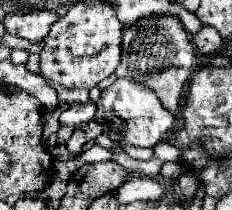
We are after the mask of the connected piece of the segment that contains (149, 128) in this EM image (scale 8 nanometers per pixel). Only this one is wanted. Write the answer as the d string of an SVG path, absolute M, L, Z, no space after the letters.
M117 78L109 88L101 92L95 120L103 126L103 132L113 140L113 144L119 144L123 140L137 148L155 148L159 142L165 142L175 130L175 118L161 106L159 98L155 98L151 90L125 78Z

